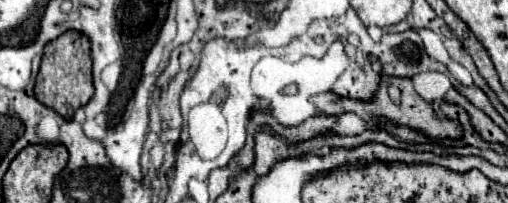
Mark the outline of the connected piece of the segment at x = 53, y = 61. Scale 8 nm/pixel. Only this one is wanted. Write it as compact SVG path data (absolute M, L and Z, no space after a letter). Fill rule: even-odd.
M68 30L56 40L48 42L44 48L40 72L36 76L34 96L44 106L56 110L62 118L72 118L72 114L84 106L94 94L92 86L92 58L90 58L90 42L82 32Z

